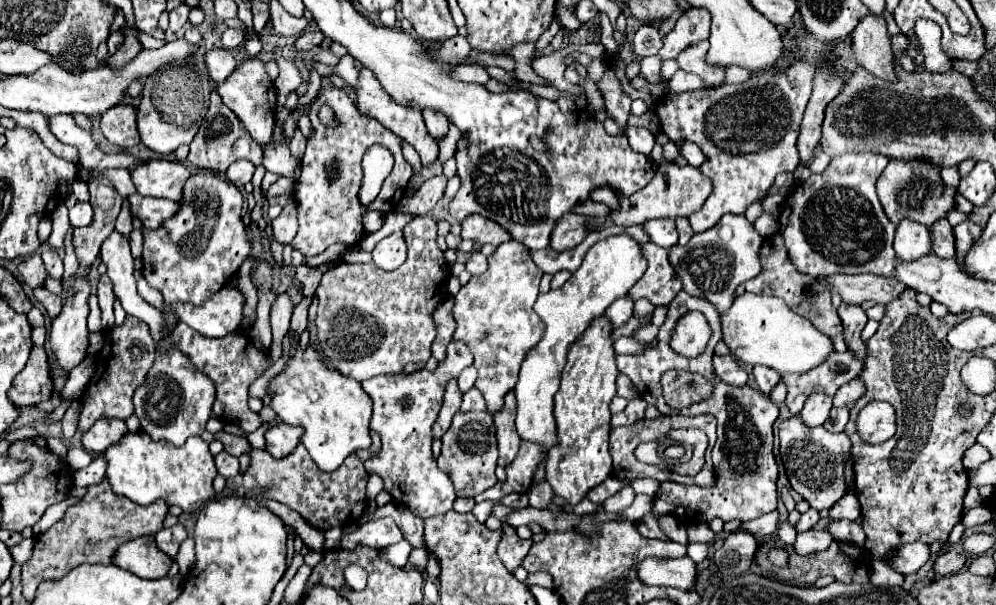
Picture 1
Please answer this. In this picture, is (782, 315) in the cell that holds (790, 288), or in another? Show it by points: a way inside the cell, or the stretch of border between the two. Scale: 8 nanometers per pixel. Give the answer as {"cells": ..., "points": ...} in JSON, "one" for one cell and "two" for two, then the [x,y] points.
{"cells":"two","points":[[735,295],[747,292],[781,298],[788,305],[788,308],[791,308],[796,314],[807,318],[813,324],[813,327],[829,336],[835,351]]}

